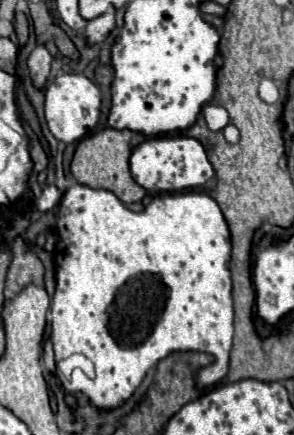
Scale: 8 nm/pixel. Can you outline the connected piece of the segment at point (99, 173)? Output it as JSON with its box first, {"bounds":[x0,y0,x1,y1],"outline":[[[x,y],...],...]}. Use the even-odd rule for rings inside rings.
{"bounds":[70,127,146,203],"outline":[[[110,127],[102,129],[98,133],[90,135],[90,137],[84,137],[78,143],[72,165],[70,165],[70,171],[72,171],[74,179],[80,181],[82,185],[88,185],[88,187],[94,187],[94,189],[108,189],[122,203],[142,201],[144,195],[146,195],[146,189],[140,187],[130,175],[132,149],[142,141],[144,141],[144,137],[140,133],[134,133],[134,131],[126,131],[126,129],[116,131],[116,129],[110,129]],[[78,173],[80,173],[80,179],[78,179]]]}

